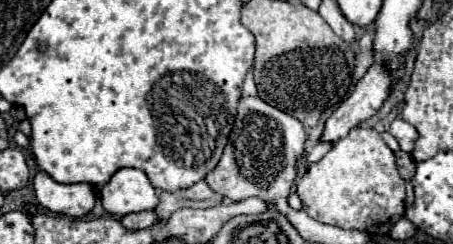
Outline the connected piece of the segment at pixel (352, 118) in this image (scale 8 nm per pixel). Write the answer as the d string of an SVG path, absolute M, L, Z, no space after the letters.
M374 63L356 83L354 93L326 121L322 141L338 141L362 121L374 117L392 89L392 73L384 63Z

